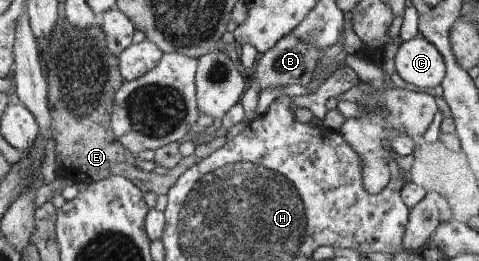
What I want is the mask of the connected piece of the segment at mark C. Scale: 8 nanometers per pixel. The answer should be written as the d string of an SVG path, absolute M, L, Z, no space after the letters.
M420 35L399 47L395 70L405 82L417 88L433 88L446 76L442 53L434 43Z

